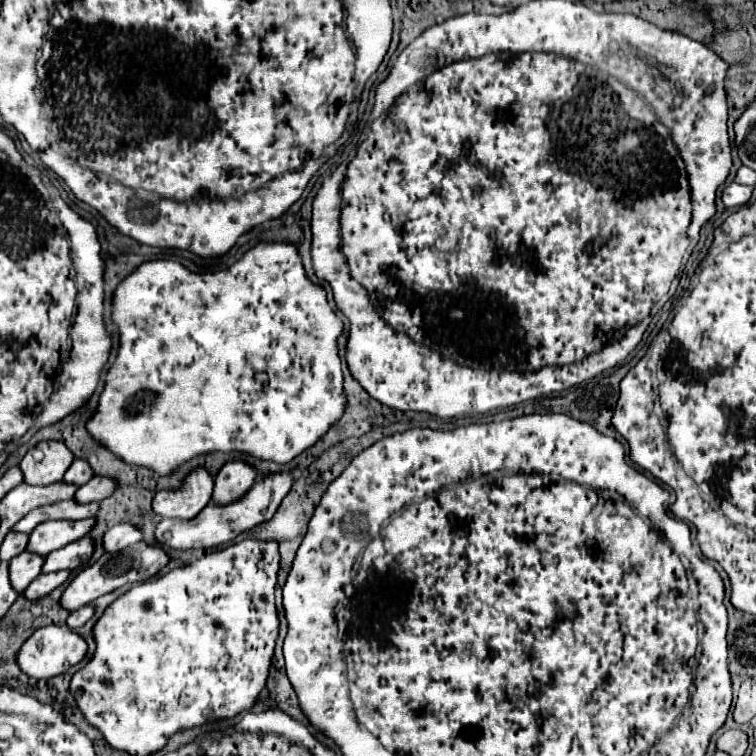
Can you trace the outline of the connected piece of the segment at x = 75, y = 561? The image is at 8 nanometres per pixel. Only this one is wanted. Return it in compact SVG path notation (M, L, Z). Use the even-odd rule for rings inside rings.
M90 537L78 539L76 543L68 543L68 547L62 547L60 551L52 551L48 557L44 557L44 567L42 573L52 573L52 571L74 571L80 565L88 563L94 551L94 543Z

